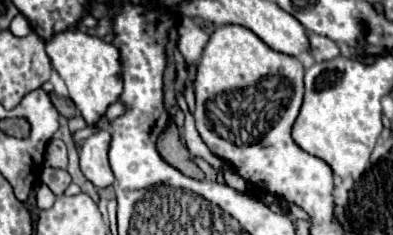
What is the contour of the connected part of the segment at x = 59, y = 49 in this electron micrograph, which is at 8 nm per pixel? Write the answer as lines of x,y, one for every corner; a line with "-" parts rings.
66,30
46,42
46,52
54,70
66,82
72,102
76,104
88,126
98,122
98,118
106,114
108,106
118,102
122,94
122,58
120,50
114,44
88,36
80,30

